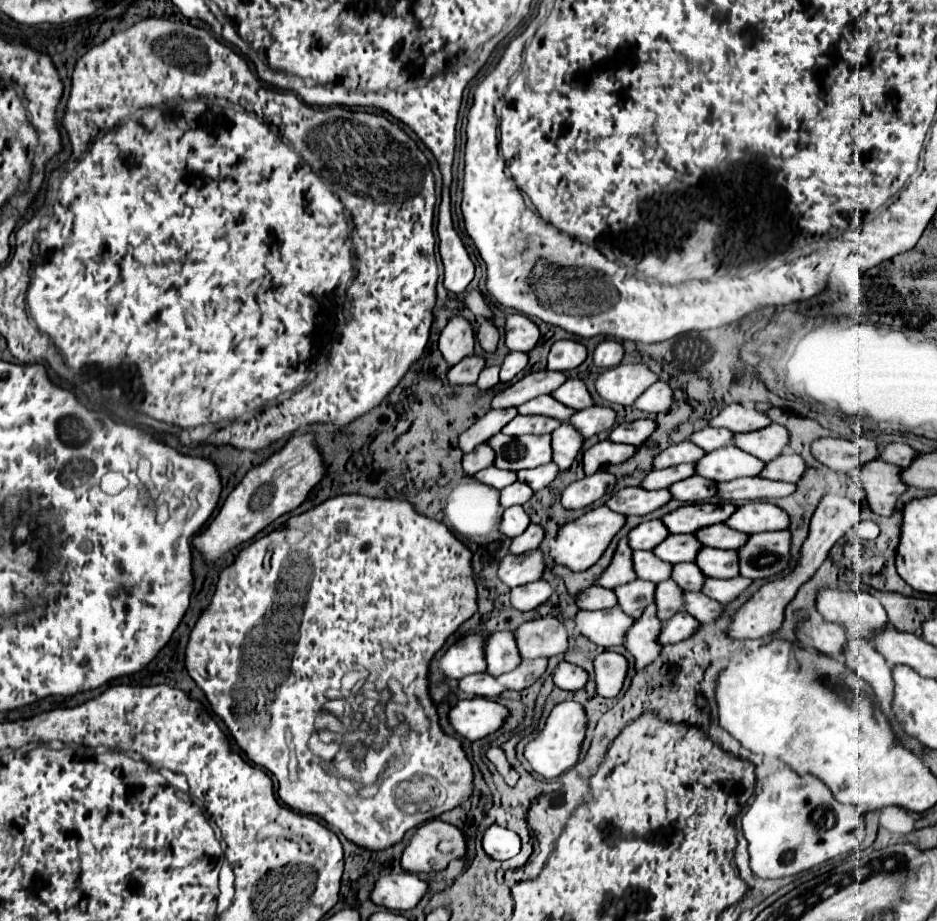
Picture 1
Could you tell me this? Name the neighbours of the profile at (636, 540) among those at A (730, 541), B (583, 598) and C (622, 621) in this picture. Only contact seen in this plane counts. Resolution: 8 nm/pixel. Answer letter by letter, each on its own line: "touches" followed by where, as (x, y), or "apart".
A: apart
B: apart
C: apart

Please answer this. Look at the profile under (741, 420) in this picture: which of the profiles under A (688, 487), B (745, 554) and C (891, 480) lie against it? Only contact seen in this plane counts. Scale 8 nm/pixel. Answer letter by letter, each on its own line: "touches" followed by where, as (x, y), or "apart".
A: apart
B: apart
C: apart

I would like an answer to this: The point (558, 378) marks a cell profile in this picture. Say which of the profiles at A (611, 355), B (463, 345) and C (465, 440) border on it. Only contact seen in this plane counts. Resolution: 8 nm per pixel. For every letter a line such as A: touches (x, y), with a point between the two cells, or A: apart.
A: apart
B: apart
C: touches (503, 408)

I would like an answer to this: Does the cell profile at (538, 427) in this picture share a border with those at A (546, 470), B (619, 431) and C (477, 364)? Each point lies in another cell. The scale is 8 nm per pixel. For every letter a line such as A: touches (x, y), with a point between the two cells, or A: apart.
A: apart
B: apart
C: apart

